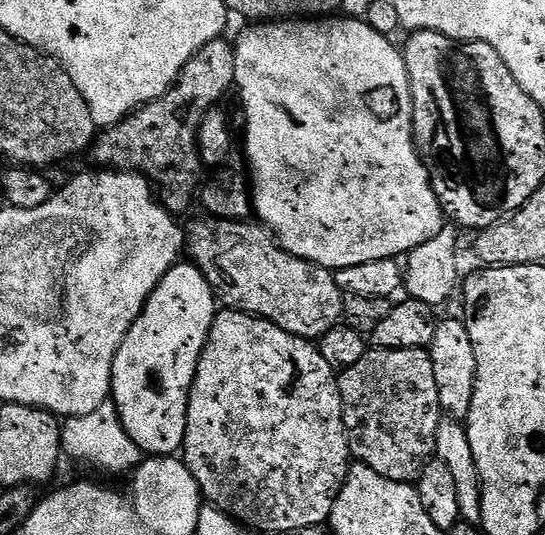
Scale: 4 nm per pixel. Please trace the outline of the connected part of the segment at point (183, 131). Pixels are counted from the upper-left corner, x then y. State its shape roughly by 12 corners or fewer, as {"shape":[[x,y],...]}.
{"shape":[[211,40],[90,155],[139,172],[180,218],[205,171],[200,126],[233,91],[236,50]]}

